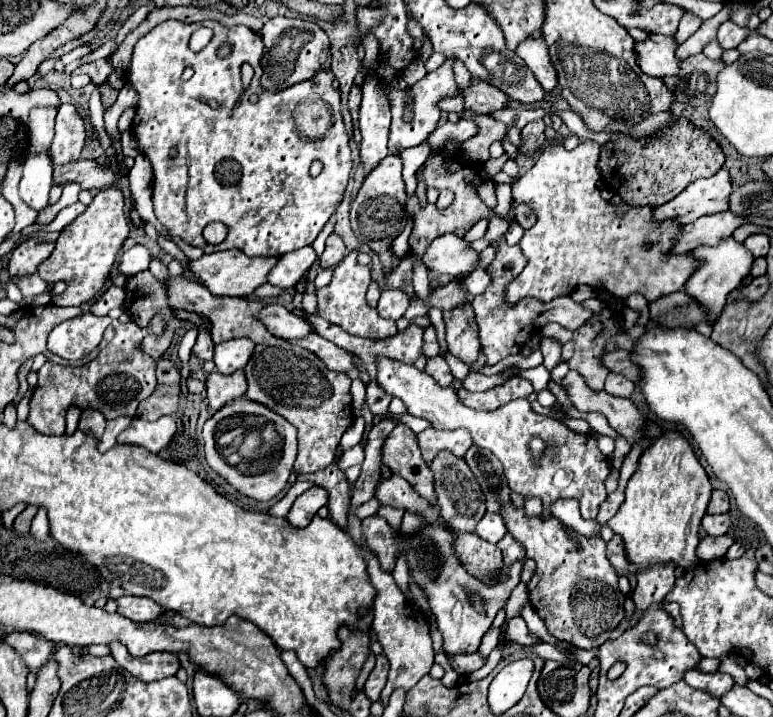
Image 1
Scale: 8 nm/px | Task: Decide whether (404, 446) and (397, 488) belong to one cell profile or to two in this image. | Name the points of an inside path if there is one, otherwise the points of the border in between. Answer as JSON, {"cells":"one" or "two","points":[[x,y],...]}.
{"cells":"two","points":[[391,474],[406,479],[413,486],[413,489],[423,499],[426,499],[426,502],[430,503],[430,506],[437,506]]}

